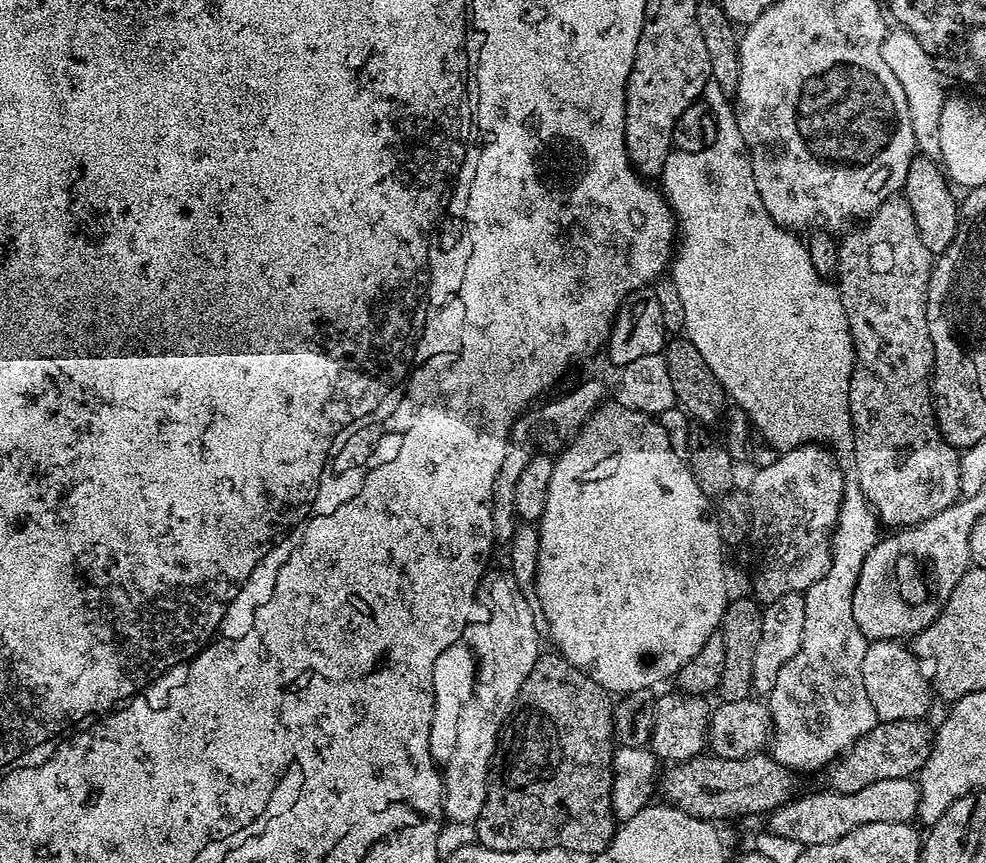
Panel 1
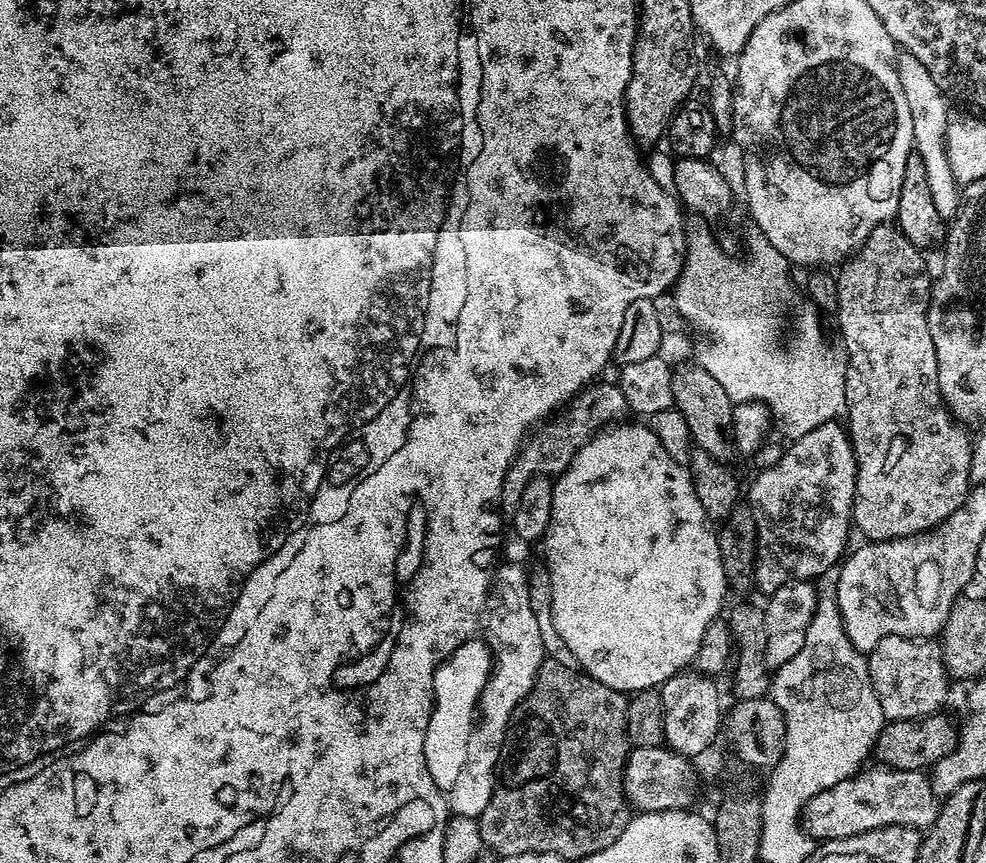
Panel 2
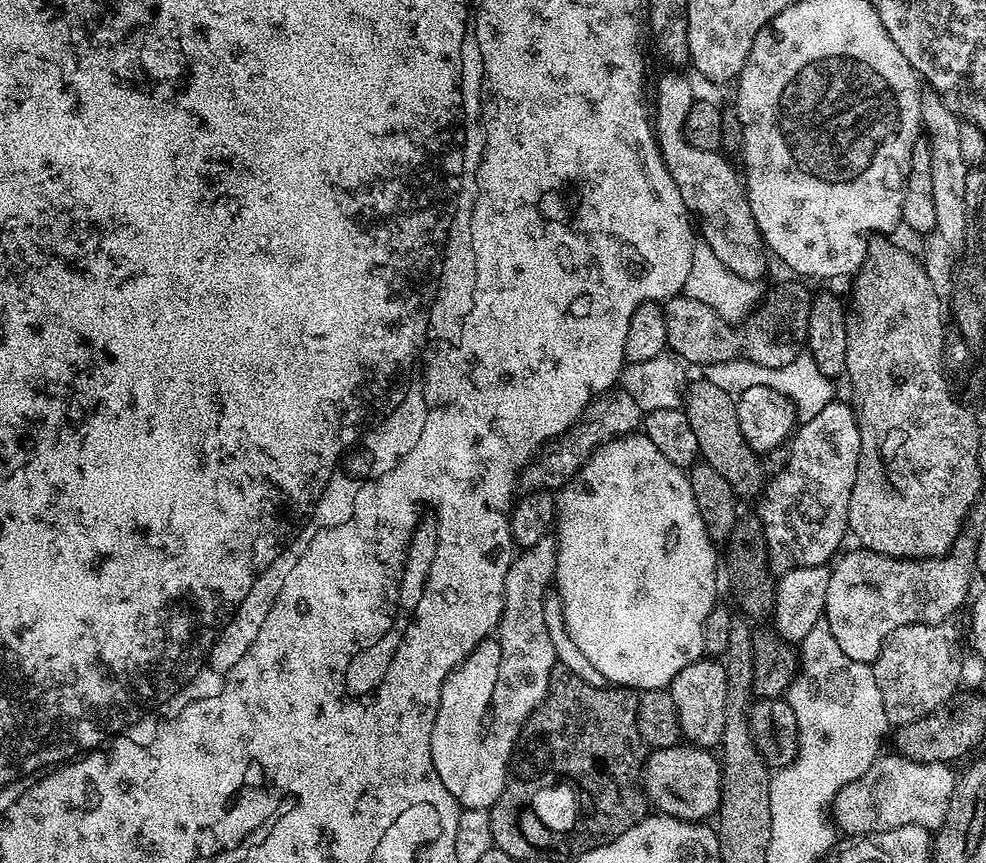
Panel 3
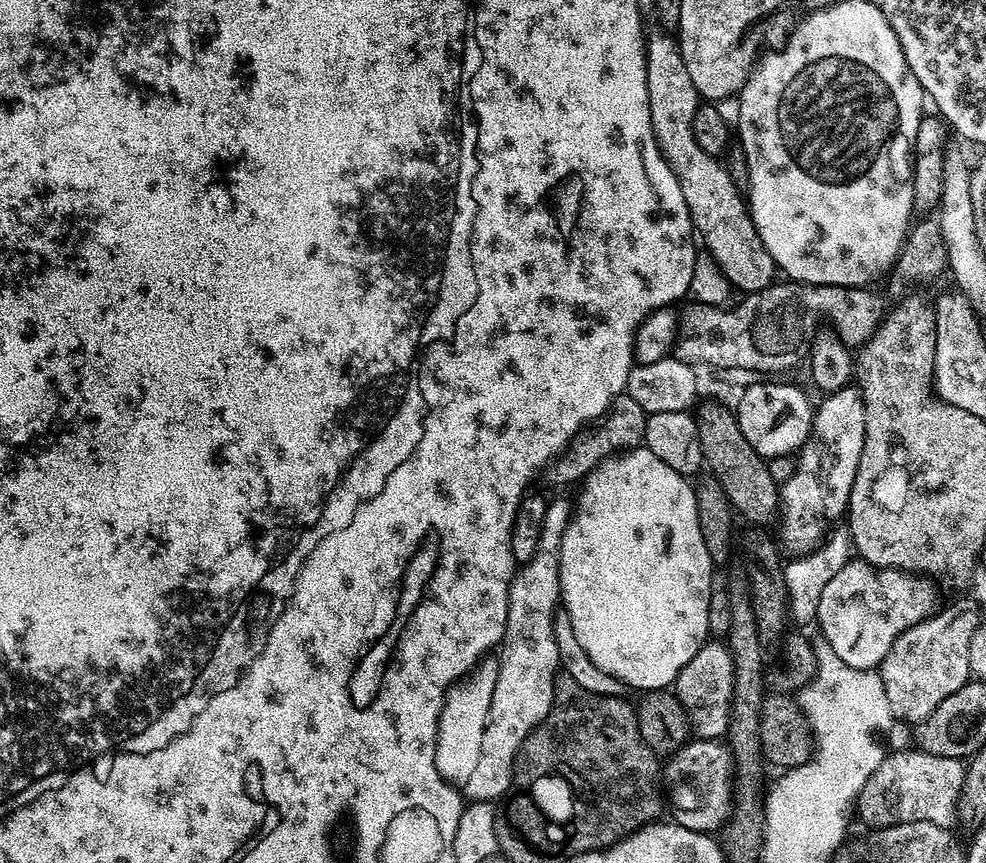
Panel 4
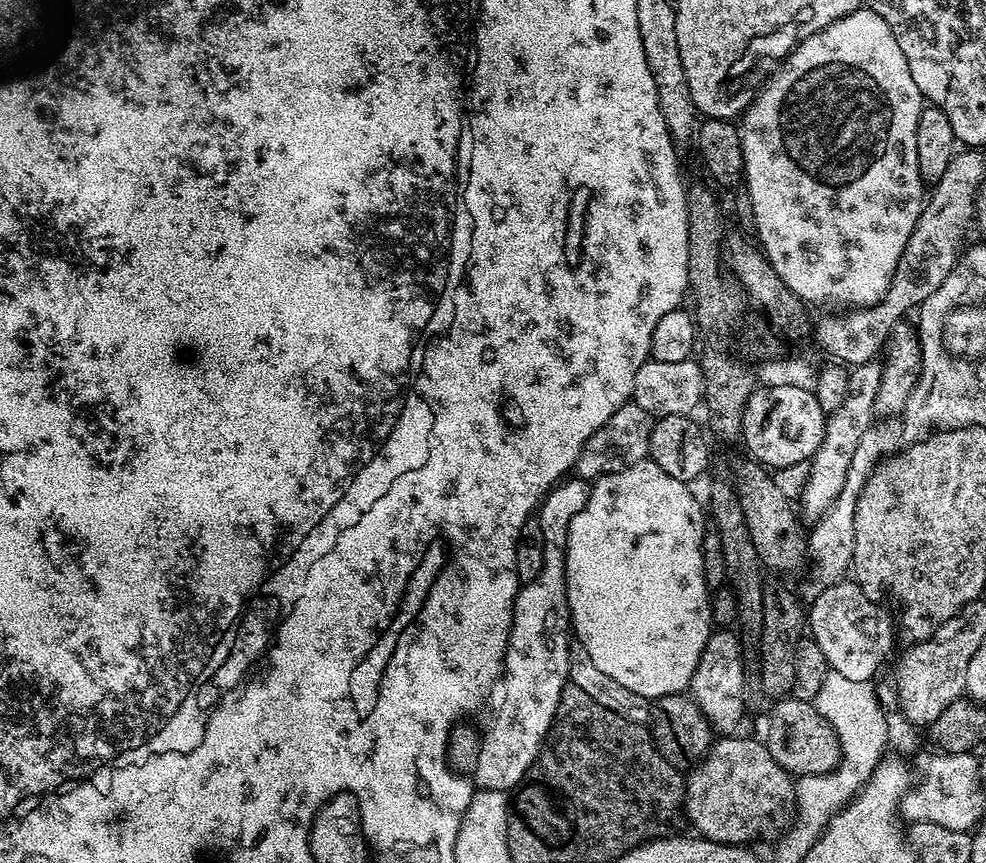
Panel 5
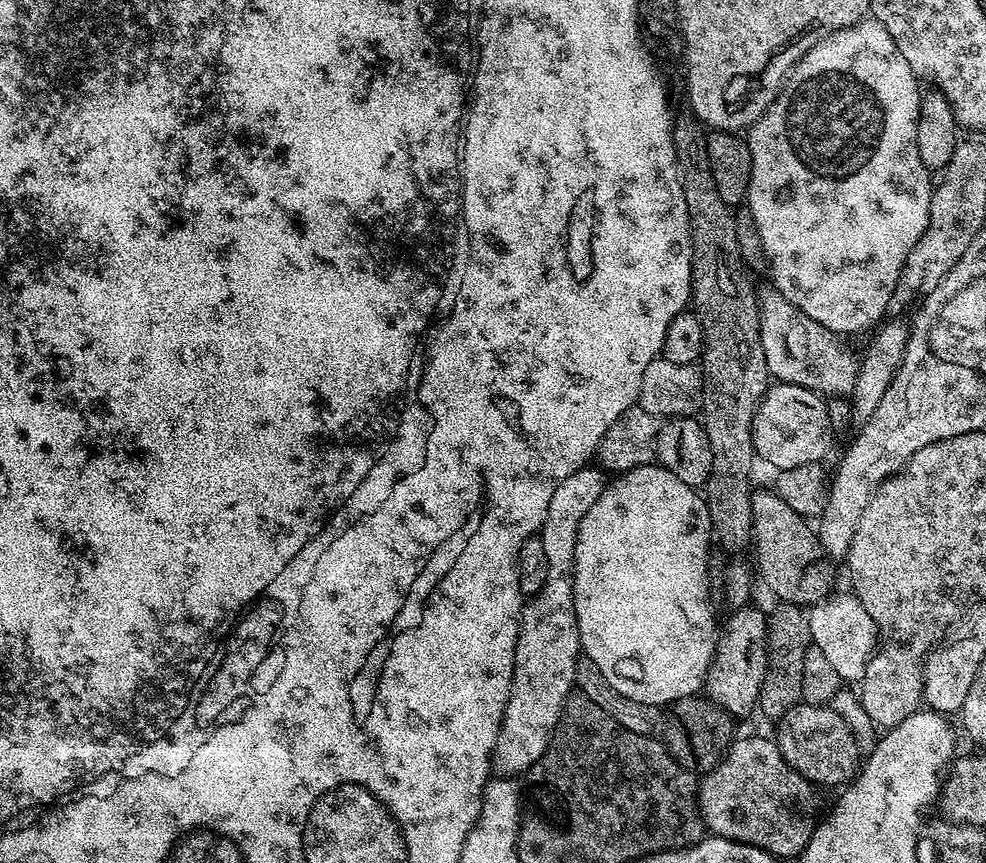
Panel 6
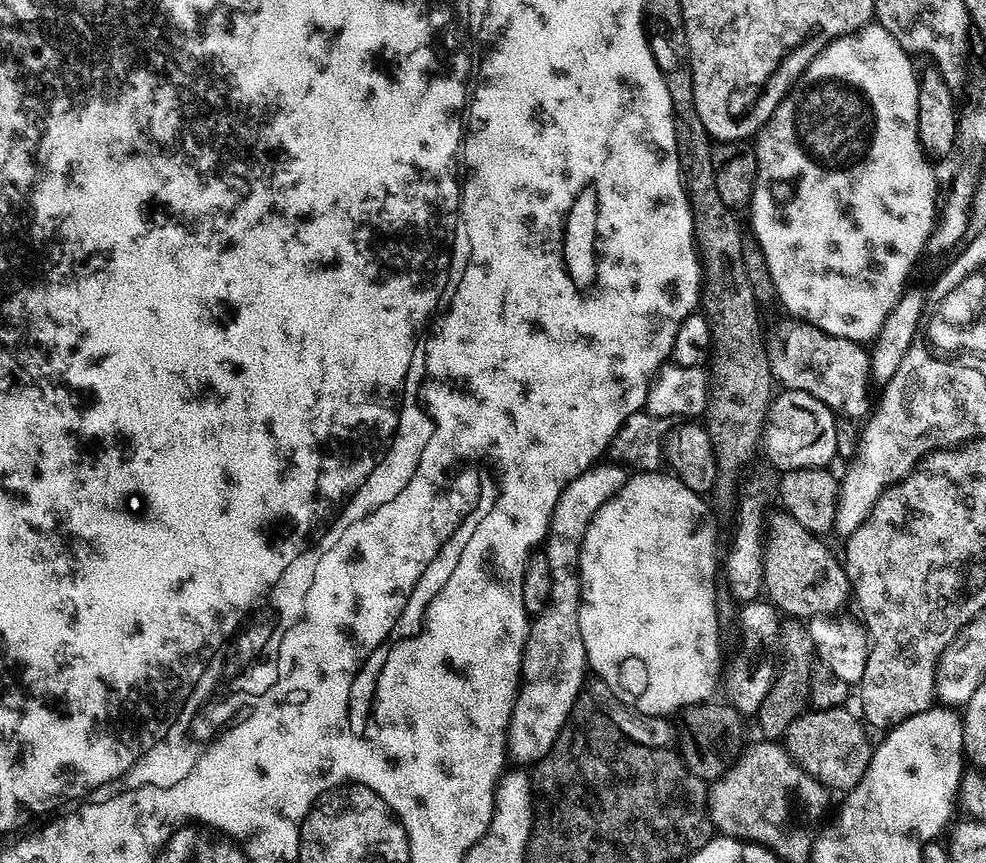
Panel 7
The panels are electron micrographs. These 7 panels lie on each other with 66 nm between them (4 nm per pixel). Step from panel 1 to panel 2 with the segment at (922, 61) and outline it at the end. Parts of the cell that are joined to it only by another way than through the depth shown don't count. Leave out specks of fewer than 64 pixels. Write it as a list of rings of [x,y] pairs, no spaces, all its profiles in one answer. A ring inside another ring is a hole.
[[[911,54],[899,57],[898,67],[902,86],[906,90],[906,98],[910,102],[910,110],[914,118],[914,152],[917,157],[924,159],[924,180],[928,183],[927,195],[934,202],[943,219],[948,222],[955,217],[960,208],[961,189],[955,178],[955,170],[951,168],[951,158],[948,153],[947,134],[950,111],[948,112],[949,97],[940,91],[930,70]]]

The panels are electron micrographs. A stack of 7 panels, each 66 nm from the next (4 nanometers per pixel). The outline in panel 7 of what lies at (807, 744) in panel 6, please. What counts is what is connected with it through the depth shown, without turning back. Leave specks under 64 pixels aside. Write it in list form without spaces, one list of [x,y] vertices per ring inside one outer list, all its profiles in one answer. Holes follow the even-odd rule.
[[[844,706],[806,710],[782,737],[784,747],[796,764],[806,770],[806,774],[829,790],[837,788],[840,794],[846,794],[858,786],[862,774],[866,774],[870,766],[874,747],[874,740],[868,737],[869,729],[862,723],[861,717],[855,711],[848,710]]]

